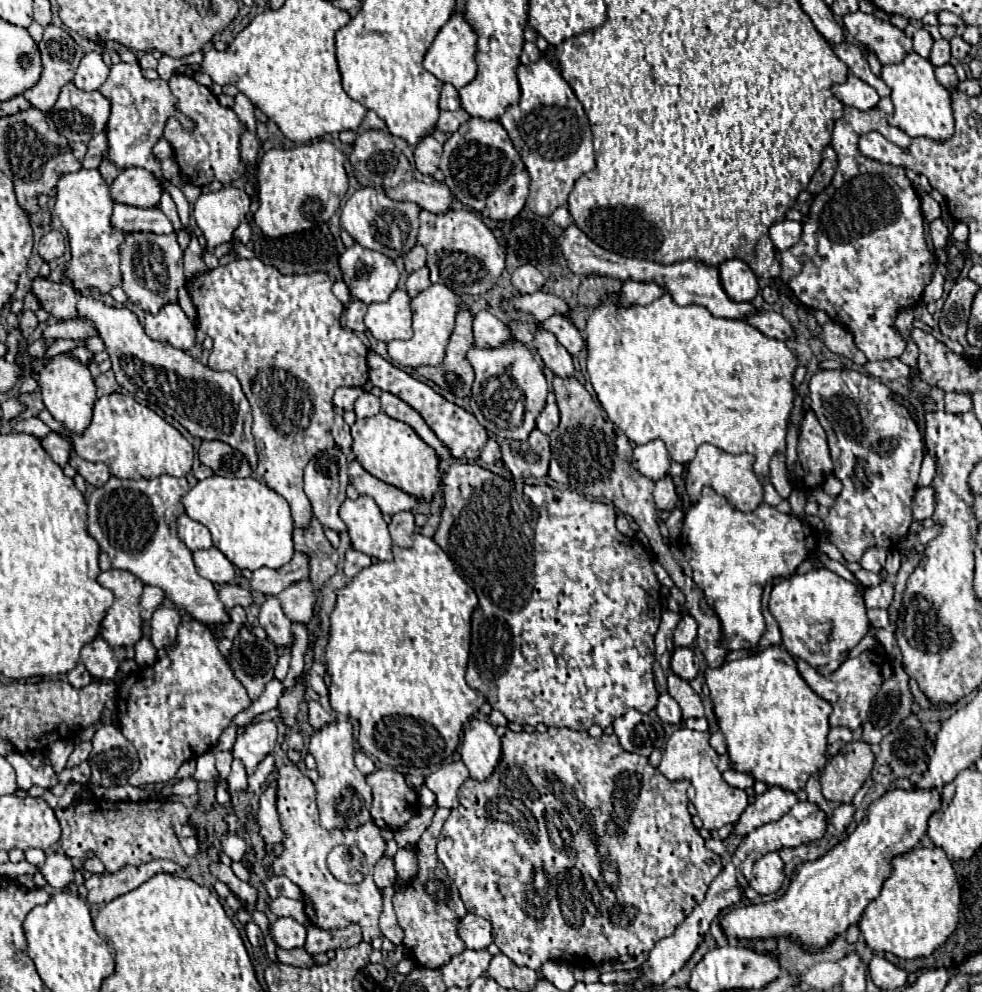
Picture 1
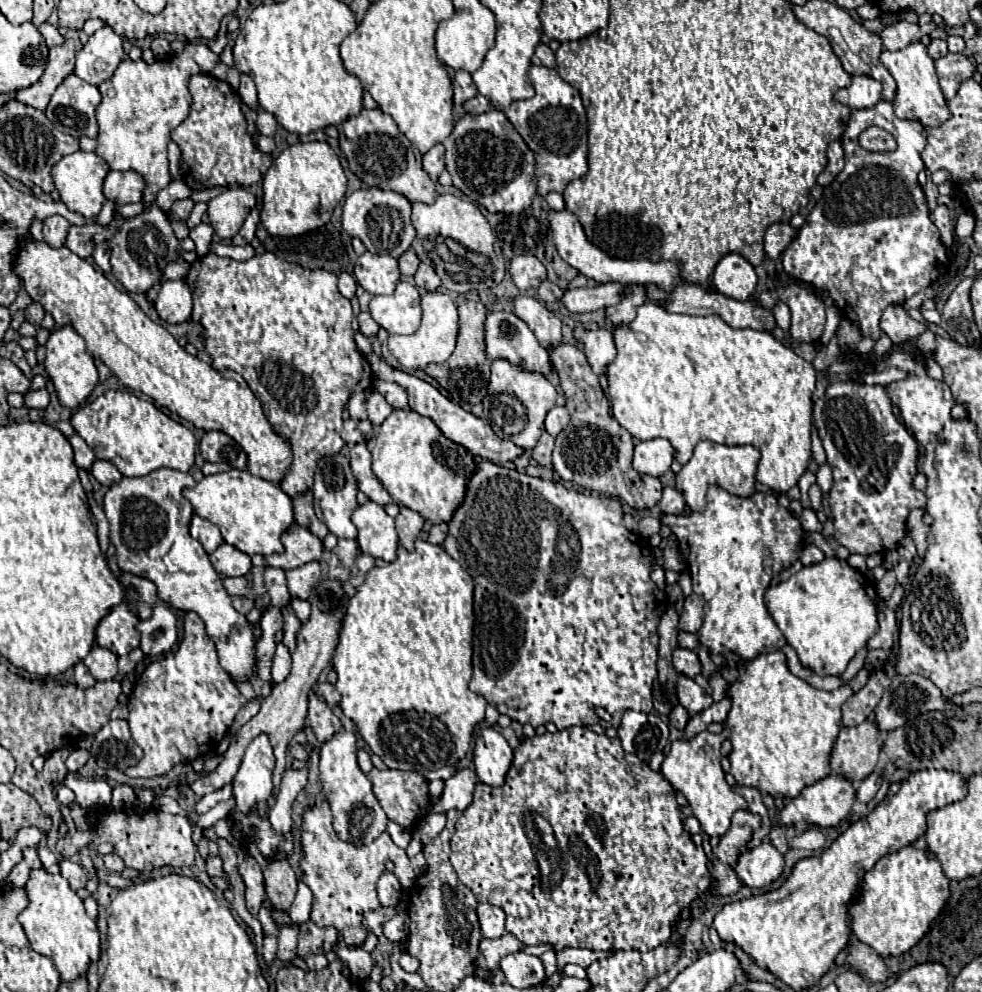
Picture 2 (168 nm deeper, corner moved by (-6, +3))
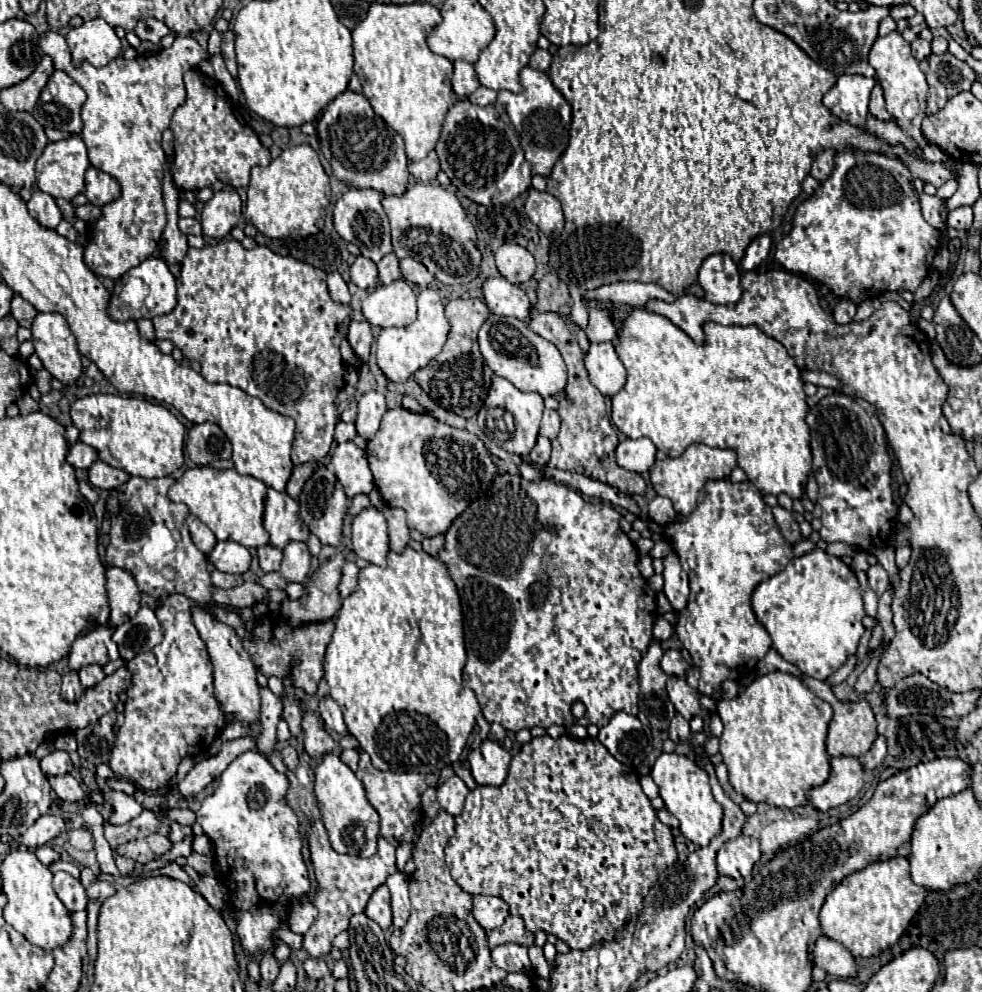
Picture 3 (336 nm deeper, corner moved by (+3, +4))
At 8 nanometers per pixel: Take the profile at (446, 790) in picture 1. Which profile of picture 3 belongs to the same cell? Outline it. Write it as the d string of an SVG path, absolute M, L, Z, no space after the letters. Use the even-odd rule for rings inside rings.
M452 776L438 788L438 804L442 810L446 810L452 816L458 816L464 808L464 798L468 794L468 786L464 784L462 778Z

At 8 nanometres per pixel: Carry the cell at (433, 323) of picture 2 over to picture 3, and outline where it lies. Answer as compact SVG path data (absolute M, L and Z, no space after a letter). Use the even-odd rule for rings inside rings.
M426 288L418 296L418 318L414 324L404 328L384 328L376 340L376 362L382 374L390 382L406 382L416 370L424 368L432 358L436 358L446 342L450 324L444 316L444 306L440 302L440 296Z

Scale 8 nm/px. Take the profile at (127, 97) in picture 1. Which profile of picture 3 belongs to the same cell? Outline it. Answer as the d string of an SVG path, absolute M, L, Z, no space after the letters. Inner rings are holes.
M48 30L40 36L40 48L44 54L48 54L54 60L56 70L66 72L88 94L88 98L82 106L84 128L82 128L80 136L88 146L90 164L102 172L112 174L120 184L120 190L122 190L120 198L102 206L100 218L90 224L90 240L84 246L84 262L96 276L120 280L120 276L124 276L124 272L128 272L136 264L144 262L158 248L158 240L160 240L160 236L164 232L164 224L166 224L166 208L164 208L164 200L162 200L162 170L164 170L166 156L160 146L160 136L168 128L174 110L180 104L184 104L186 90L184 90L182 74L190 68L198 68L198 64L202 60L206 60L208 54L192 36L176 36L174 44L170 48L160 50L158 56L156 54L144 56L142 62L126 60L126 58L118 56L102 68L94 68L86 60L80 66L74 66L66 38L54 30Z

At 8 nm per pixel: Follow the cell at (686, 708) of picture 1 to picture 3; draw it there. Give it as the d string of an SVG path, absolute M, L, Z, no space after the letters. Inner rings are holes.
M670 676L668 684L666 684L670 702L676 706L676 710L686 718L694 718L700 714L700 694L698 690L694 690L692 686L688 686L688 682L684 678L678 676Z

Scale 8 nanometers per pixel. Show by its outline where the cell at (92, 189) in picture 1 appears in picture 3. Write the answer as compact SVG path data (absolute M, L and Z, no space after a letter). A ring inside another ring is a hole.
M70 134L70 138L58 140L58 142L48 142L42 156L36 162L36 184L42 192L54 196L54 198L64 198L72 200L76 194L84 190L84 174L90 166L86 144L78 134Z

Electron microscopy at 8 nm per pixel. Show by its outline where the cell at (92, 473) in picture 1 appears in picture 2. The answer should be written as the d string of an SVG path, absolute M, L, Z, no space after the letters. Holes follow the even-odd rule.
M97 459L97 461L91 465L89 471L91 471L91 475L93 475L101 485L105 485L105 487L109 487L109 485L113 485L113 483L117 483L117 481L123 479L123 475L117 471L117 467L115 467L113 463L101 461L101 459Z

